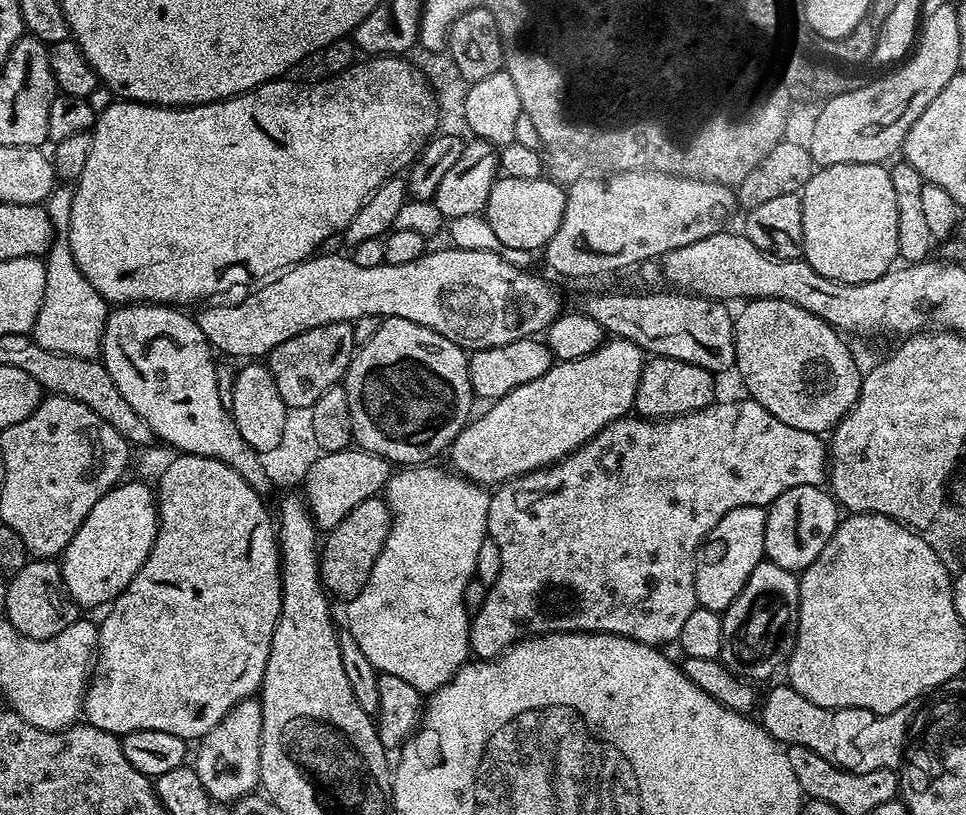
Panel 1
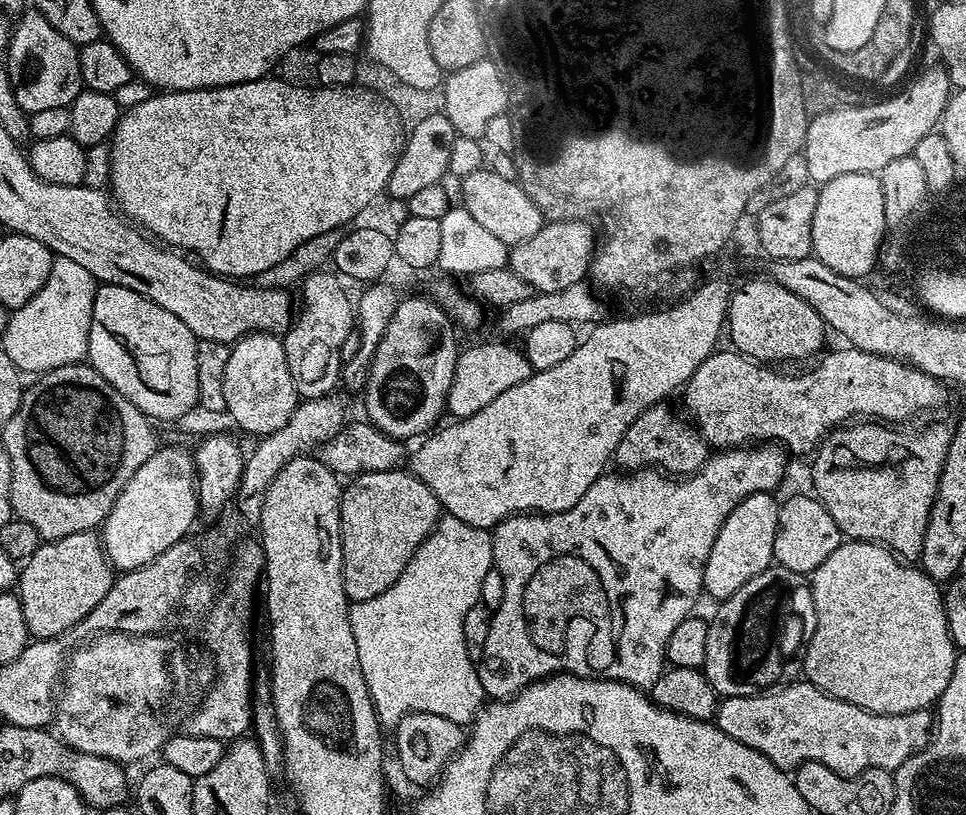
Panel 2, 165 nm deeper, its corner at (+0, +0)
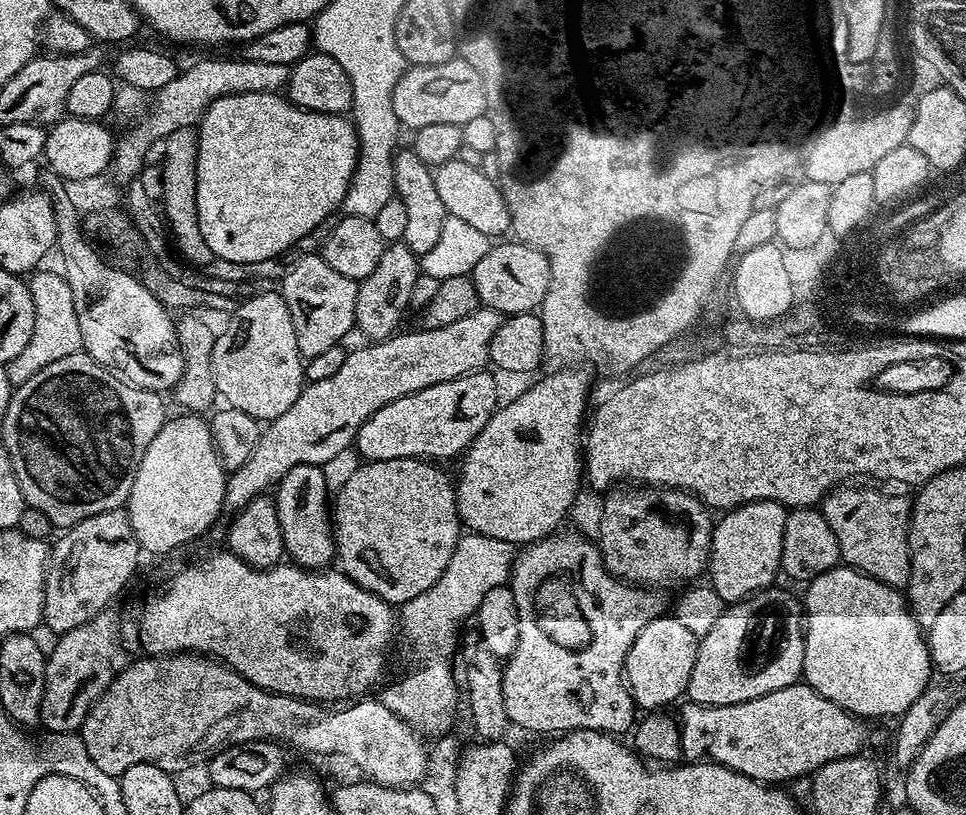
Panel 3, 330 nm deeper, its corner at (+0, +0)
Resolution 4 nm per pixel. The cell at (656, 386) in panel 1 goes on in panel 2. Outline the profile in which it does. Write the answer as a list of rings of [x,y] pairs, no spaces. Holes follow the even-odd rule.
[[[661,402],[650,406],[622,434],[622,442],[616,447],[615,463],[620,463],[624,470],[639,470],[655,468],[668,474],[683,478],[697,472],[707,462],[710,455],[709,445],[704,443],[704,437],[683,415],[679,416],[667,403]]]

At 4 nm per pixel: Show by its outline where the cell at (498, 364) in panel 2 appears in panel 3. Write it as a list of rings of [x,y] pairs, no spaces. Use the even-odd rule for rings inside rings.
[[[488,370],[471,372],[462,378],[438,382],[438,386],[426,386],[426,390],[382,406],[358,430],[355,451],[360,451],[365,461],[427,458],[444,462],[440,460],[459,457],[498,407],[500,392],[491,374]]]

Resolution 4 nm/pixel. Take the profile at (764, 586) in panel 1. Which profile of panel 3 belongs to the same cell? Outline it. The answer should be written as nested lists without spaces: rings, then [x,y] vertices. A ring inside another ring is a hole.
[[[769,586],[725,607],[696,646],[687,699],[702,706],[734,706],[797,683],[804,670],[802,600],[781,586]]]

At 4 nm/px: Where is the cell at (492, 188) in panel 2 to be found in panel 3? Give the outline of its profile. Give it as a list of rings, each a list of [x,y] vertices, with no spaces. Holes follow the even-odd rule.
[[[457,158],[439,165],[434,172],[434,186],[438,186],[438,198],[442,198],[442,206],[449,216],[468,222],[489,238],[503,237],[500,235],[513,227],[512,210],[501,185],[480,166],[468,163],[467,159]]]

